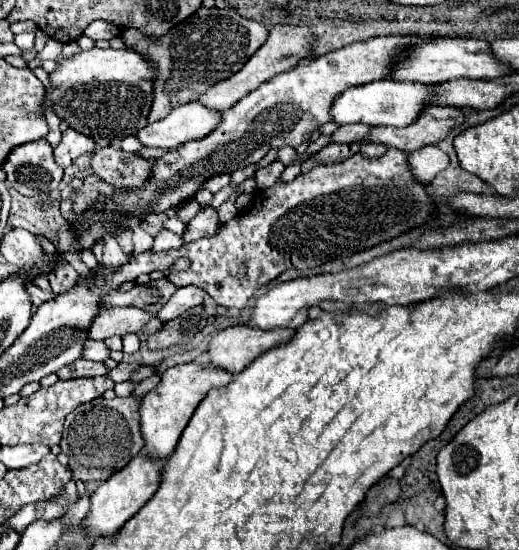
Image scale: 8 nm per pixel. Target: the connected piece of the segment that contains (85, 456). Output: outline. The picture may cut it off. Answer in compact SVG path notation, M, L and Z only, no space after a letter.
M94 398L78 406L64 422L60 440L62 452L68 456L74 480L108 480L114 472L122 470L144 446L138 430L138 404L140 400L128 398Z

